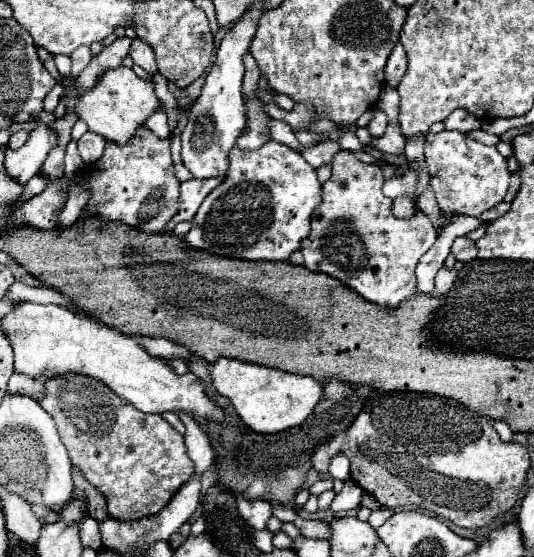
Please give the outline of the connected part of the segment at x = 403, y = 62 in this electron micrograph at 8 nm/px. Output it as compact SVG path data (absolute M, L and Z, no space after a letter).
M397 43L395 49L391 51L389 59L387 59L387 65L385 65L385 81L389 87L397 87L403 79L407 71L407 55L403 51L403 45Z

